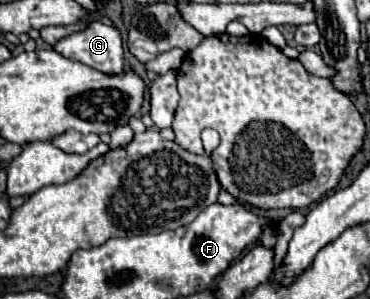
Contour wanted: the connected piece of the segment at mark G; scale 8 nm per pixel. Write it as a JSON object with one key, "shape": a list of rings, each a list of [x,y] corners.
{"shape":[[[91,20],[83,30],[61,38],[53,50],[69,60],[83,62],[105,74],[123,72],[121,34],[115,26],[101,20]]]}

